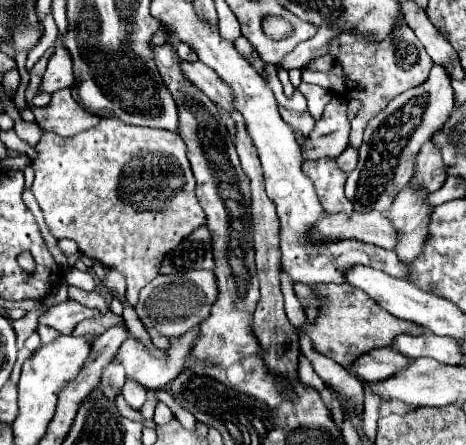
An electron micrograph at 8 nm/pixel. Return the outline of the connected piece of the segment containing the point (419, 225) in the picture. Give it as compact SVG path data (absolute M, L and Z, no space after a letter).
M408 186L398 192L392 208L386 214L398 230L396 254L406 264L410 264L422 252L422 246L428 238L428 224L434 206L426 204L426 198L428 192L424 188Z

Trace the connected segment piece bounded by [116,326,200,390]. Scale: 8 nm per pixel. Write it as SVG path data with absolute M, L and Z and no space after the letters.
M198 326L192 328L190 332L178 336L178 338L170 338L170 344L166 348L166 358L156 358L148 352L148 348L138 340L138 338L126 338L126 342L120 346L118 350L118 360L120 364L124 364L126 368L126 376L128 378L134 378L138 380L140 384L144 384L148 390L156 390L156 388L162 388L162 386L168 386L176 376L180 376L184 370L186 370L186 358L188 354L192 352L196 340L200 336L200 330Z

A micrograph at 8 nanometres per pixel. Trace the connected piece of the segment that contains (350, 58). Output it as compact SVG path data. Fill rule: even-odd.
M400 20L392 32L380 40L374 42L372 38L360 36L358 30L344 30L340 36L340 56L336 58L336 64L332 66L330 72L312 72L312 70L302 70L302 82L306 84L316 84L326 90L332 90L338 96L344 98L360 98L364 106L360 108L358 116L352 120L352 130L350 130L350 144L354 148L360 146L362 132L368 124L370 118L374 118L382 108L400 92L406 92L408 88L414 88L428 80L428 72L432 68L432 60L426 54L424 46L412 32L412 28Z

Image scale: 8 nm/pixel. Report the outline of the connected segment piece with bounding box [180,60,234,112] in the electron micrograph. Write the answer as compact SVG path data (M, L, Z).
M200 60L192 64L182 62L180 68L192 84L196 84L210 100L214 100L214 104L218 104L226 112L234 112L234 92L216 72L212 72L212 68L208 68Z

